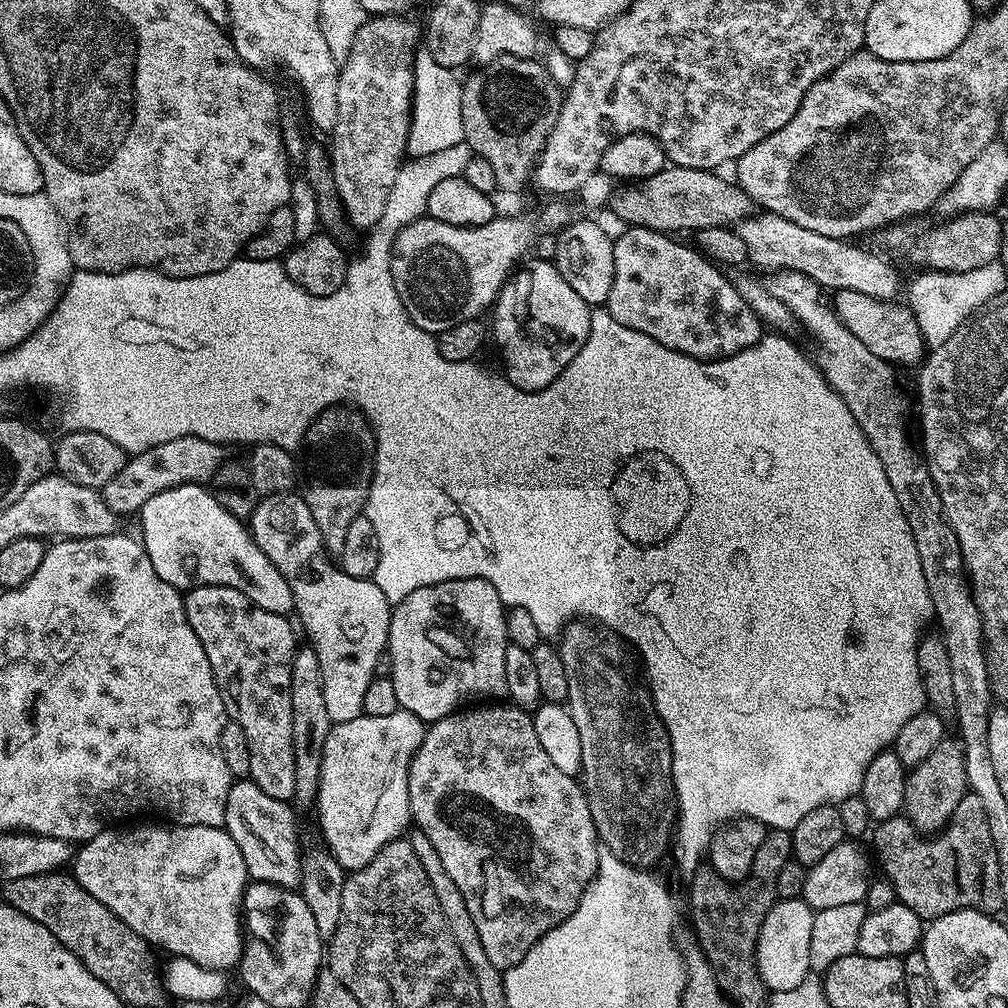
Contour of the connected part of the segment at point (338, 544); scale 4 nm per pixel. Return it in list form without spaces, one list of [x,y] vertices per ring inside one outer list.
[[[333,406],[312,419],[308,433],[304,435],[304,444],[307,447],[303,449],[302,495],[306,506],[310,506],[318,534],[322,534],[325,550],[338,554],[342,550],[342,542],[346,542],[350,522],[363,513],[364,502],[368,498],[374,459],[372,425],[364,419],[363,412],[351,406]]]

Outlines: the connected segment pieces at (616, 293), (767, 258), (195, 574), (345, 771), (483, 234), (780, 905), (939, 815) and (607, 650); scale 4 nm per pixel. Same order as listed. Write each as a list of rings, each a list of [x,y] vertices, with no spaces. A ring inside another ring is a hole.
[[[631,226],[623,230],[625,232],[620,237],[617,235],[612,245],[614,282],[610,286],[606,305],[608,313],[622,322],[622,326],[630,326],[630,330],[638,330],[662,346],[693,356],[696,360],[721,360],[757,344],[762,335],[760,319],[750,306],[746,306],[735,283],[727,280],[712,260],[697,251],[691,243],[679,244],[676,241],[679,239],[669,233]]]
[[[761,211],[753,214],[747,220],[742,221],[738,226],[738,231],[742,242],[746,242],[749,261],[760,268],[768,268],[769,273],[779,272],[801,272],[806,274],[806,278],[813,280],[824,290],[858,290],[858,294],[870,294],[870,298],[879,300],[896,300],[901,295],[900,276],[892,269],[891,259],[883,260],[880,256],[875,256],[872,252],[866,252],[858,248],[856,243],[847,239],[835,240],[826,234],[814,234],[814,230],[806,230],[798,226],[798,222],[790,222],[786,218],[776,216],[772,212]]]
[[[204,484],[174,486],[154,494],[140,508],[138,536],[158,578],[181,590],[200,584],[230,586],[246,594],[246,598],[262,606],[262,610],[288,616],[293,611],[290,582],[286,582],[282,570],[258,550],[249,525],[230,514],[215,491],[206,489]]]
[[[395,711],[385,716],[362,714],[350,722],[333,724],[322,750],[314,809],[327,851],[349,873],[370,863],[382,846],[401,839],[410,824],[408,767],[426,724],[414,714]]]
[[[431,218],[410,222],[392,244],[392,273],[414,326],[439,334],[458,322],[483,317],[535,236],[536,228],[528,220],[497,218],[477,228],[450,226]]]
[[[802,898],[777,899],[760,927],[756,939],[756,965],[765,989],[769,993],[791,990],[799,986],[812,972],[810,964],[810,934],[816,912]]]
[[[952,738],[938,742],[938,746],[934,746],[926,758],[922,758],[922,762],[912,767],[907,778],[902,812],[921,834],[939,832],[958,808],[958,802],[962,802],[962,798],[970,791],[964,765],[964,749]]]
[[[588,622],[569,623],[559,637],[558,651],[568,679],[566,707],[570,718],[574,718],[574,726],[578,726],[582,742],[579,779],[594,818],[596,835],[603,847],[619,860],[633,866],[656,866],[652,864],[658,863],[664,852],[666,856],[674,832],[672,747],[668,745],[664,725],[650,707],[649,697],[643,691],[640,693],[632,681],[633,653],[619,635],[597,630]]]

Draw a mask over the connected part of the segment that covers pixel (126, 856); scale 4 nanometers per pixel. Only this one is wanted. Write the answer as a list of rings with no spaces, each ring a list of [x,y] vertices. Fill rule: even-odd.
[[[148,822],[137,823],[140,824],[137,828],[128,828],[132,826],[109,826],[103,828],[94,838],[83,841],[75,849],[70,861],[70,874],[80,883],[82,890],[86,890],[86,894],[94,894],[94,898],[98,898],[98,902],[102,902],[102,906],[106,906],[106,910],[110,910],[118,919],[126,922],[126,926],[130,926],[130,930],[134,930],[134,934],[138,934],[148,941],[149,945],[155,946],[157,949],[159,949],[158,947],[165,948],[166,951],[172,952],[168,954],[173,957],[181,956],[190,962],[198,962],[198,966],[203,968],[235,969],[240,963],[240,955],[244,953],[245,933],[242,931],[242,905],[244,902],[244,890],[250,883],[246,862],[242,862],[242,850],[238,850],[237,844],[234,843],[234,838],[230,838],[228,829],[225,827],[169,826],[164,822],[152,822],[156,824],[144,823]]]

